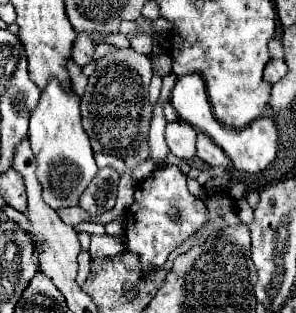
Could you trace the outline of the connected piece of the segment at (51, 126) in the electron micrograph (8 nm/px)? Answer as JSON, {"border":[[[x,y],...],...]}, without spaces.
{"border":[[[51,79],[31,113],[29,141],[37,157],[37,177],[43,187],[43,199],[53,209],[77,205],[81,193],[97,173],[91,143],[81,125],[79,101],[79,95],[71,87],[63,87],[57,79]]]}

